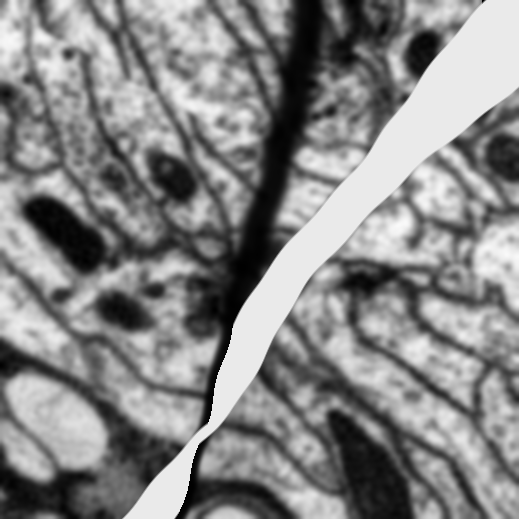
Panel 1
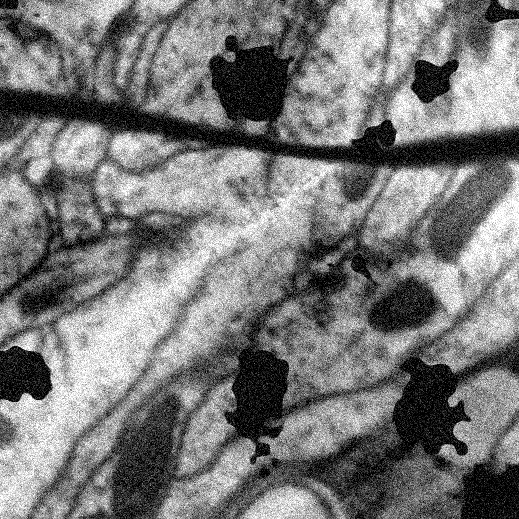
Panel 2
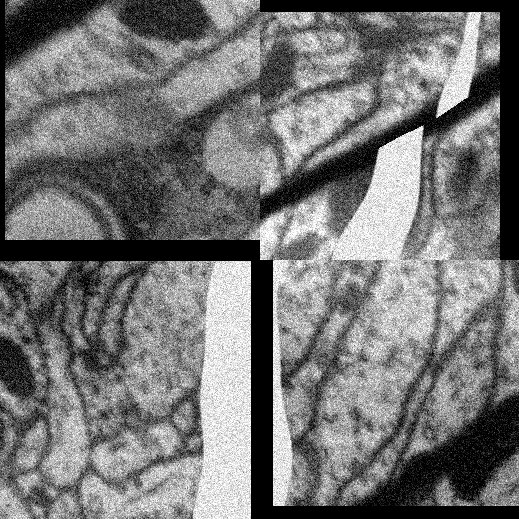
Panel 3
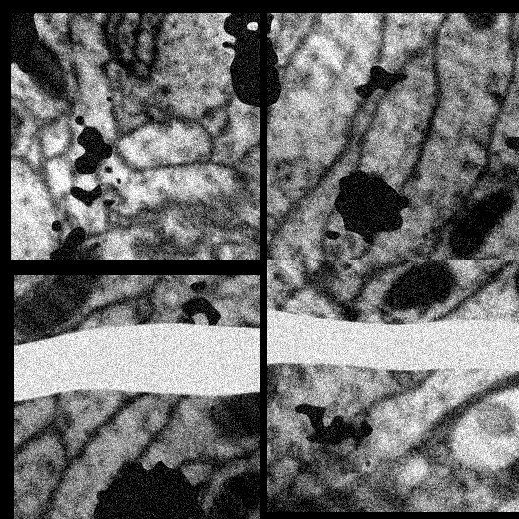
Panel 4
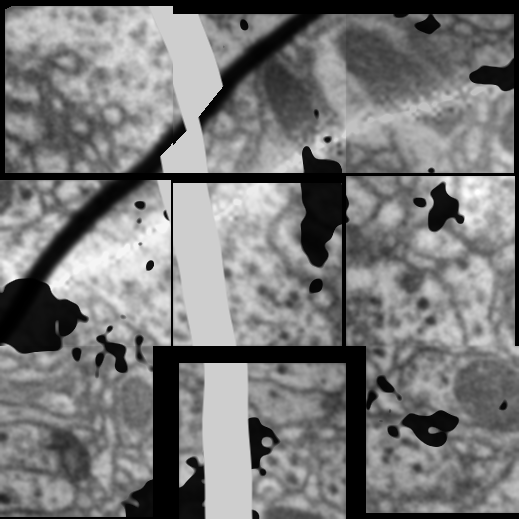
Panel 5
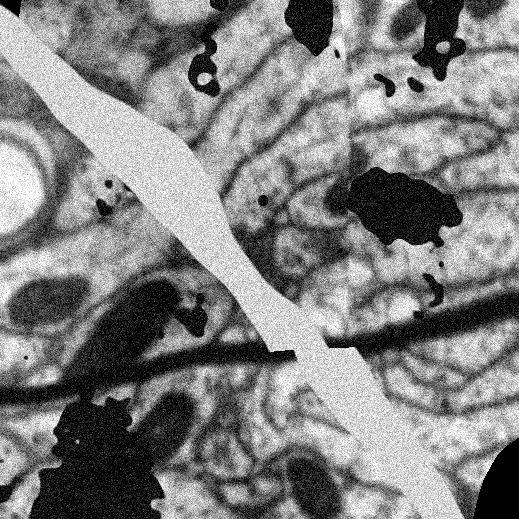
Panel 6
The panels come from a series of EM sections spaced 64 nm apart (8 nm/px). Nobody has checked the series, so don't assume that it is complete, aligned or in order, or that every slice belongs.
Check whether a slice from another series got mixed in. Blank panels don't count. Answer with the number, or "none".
5

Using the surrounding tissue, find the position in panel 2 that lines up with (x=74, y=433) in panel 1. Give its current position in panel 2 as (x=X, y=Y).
(x=462, y=428)

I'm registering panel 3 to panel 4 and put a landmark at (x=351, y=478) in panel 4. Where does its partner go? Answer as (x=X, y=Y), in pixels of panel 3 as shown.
(x=98, y=150)

